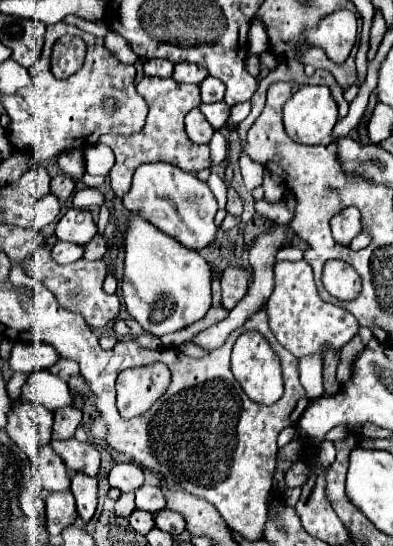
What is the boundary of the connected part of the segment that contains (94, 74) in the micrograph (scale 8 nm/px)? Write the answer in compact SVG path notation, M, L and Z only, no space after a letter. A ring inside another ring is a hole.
M67 23L47 25L41 59L37 65L29 67L29 75L33 79L33 93L35 93L33 117L41 133L41 149L33 155L37 163L51 161L53 157L57 157L57 153L63 153L65 149L87 149L91 145L97 145L99 135L103 133L133 135L141 131L145 125L147 103L135 91L135 67L117 61L105 47L103 39L93 37L91 33L85 33L73 25L67 25ZM65 33L79 35L87 45L87 55L85 55L83 67L77 73L67 77L67 81L59 81L53 77L49 61L51 61L53 43L57 41L57 37ZM105 99L115 101L113 115L105 115L105 109L103 109Z

